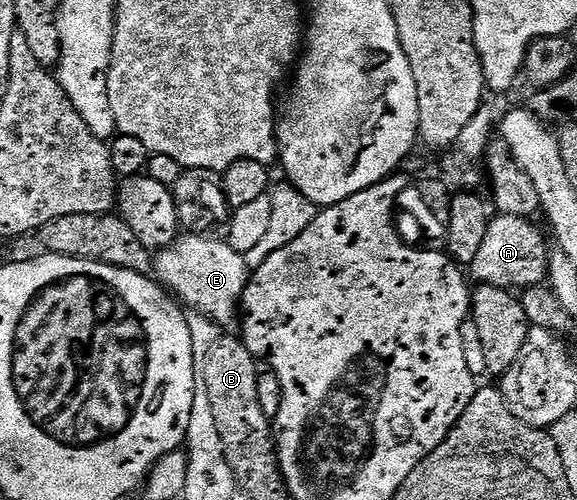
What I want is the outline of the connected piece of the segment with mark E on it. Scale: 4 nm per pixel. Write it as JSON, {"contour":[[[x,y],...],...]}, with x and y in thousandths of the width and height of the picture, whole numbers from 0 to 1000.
{"contour":[[[321,468],[302,480],[293,494],[277,498],[269,512],[269,552],[315,610],[329,608],[326,614],[333,622],[348,624],[373,646],[395,652],[409,632],[412,638],[414,602],[425,586],[435,538],[425,530],[419,506],[407,502],[388,478],[367,480],[369,476],[362,468]]]}

